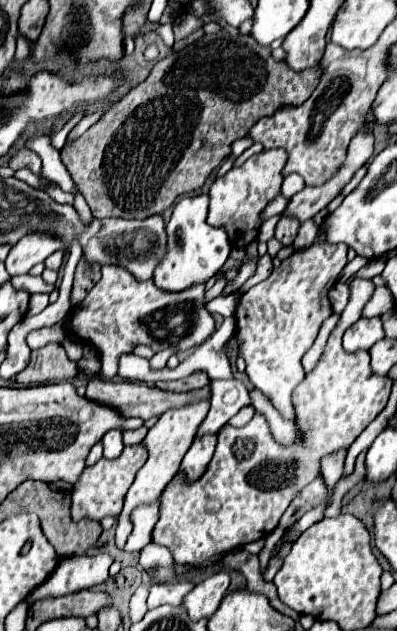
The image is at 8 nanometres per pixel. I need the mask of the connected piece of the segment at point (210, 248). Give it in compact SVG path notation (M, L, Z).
M207 195L183 197L175 205L173 217L165 227L167 251L165 251L163 259L159 261L155 273L153 273L153 281L155 281L157 289L177 293L177 291L185 291L185 289L195 287L195 285L203 285L215 273L219 273L221 267L225 265L229 251L231 251L231 245L229 245L225 229L213 229L207 225L207 221L205 221L207 211L209 211L207 207L209 207Z

